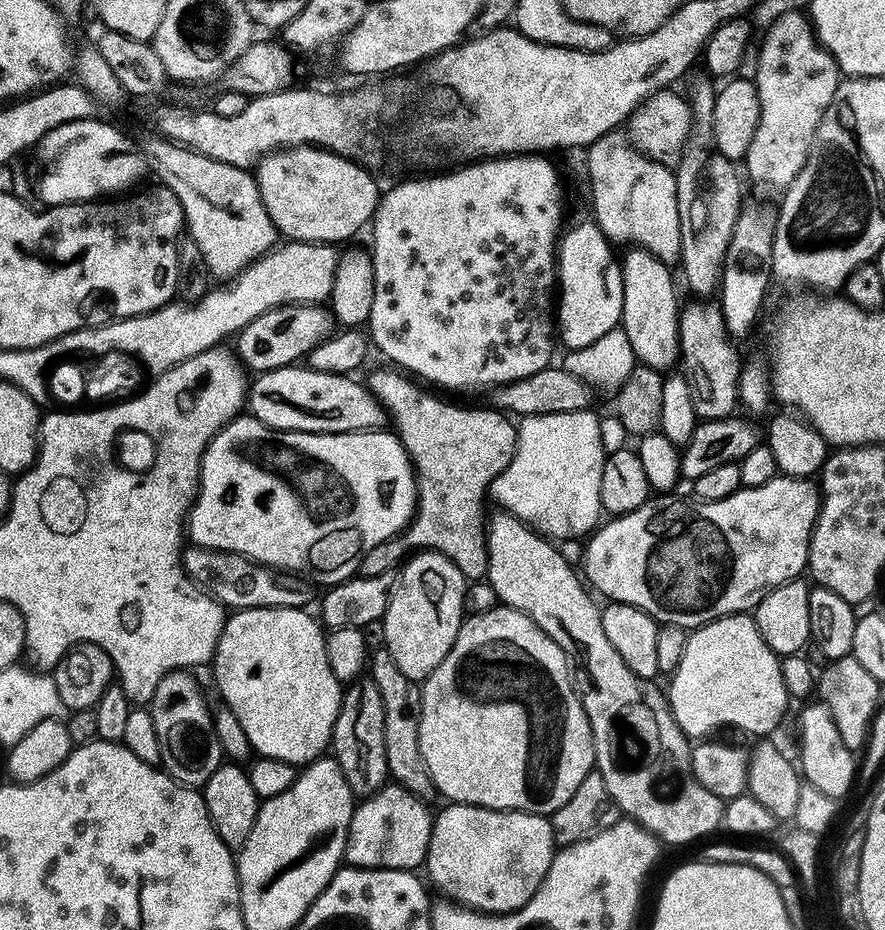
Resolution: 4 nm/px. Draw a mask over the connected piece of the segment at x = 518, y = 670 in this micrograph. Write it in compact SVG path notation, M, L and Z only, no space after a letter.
M495 607L465 619L450 654L423 681L420 753L433 789L441 792L445 801L551 817L578 790L582 778L595 769L592 727L572 687L568 659L558 642L551 640L525 612Z

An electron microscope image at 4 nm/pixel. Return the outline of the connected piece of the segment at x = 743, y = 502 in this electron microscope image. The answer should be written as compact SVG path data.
M777 474L770 482L766 482L766 486L753 488L741 486L734 494L730 494L730 498L722 498L722 502L704 502L695 498L675 500L674 496L672 494L653 495L642 506L638 506L638 510L609 519L609 524L601 523L587 537L588 549L584 552L585 573L583 572L583 575L593 589L596 587L602 595L608 596L604 598L618 604L638 606L643 612L649 612L660 624L676 624L685 630L695 630L701 624L709 624L712 620L723 616L751 613L756 604L762 602L765 592L769 592L771 588L777 588L787 580L797 579L801 575L800 571L803 573L807 569L812 527L816 525L816 519L820 513L820 490L815 479Z

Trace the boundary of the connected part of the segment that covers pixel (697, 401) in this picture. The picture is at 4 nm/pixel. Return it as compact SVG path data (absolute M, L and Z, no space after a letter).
M710 300L694 301L680 311L680 370L690 386L691 402L697 419L717 420L733 415L734 406L737 407L742 359L725 330L724 315L719 305Z

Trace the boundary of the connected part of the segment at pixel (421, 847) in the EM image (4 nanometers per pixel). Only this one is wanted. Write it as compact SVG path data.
M389 782L384 784L372 796L363 797L353 807L348 837L344 847L343 863L353 868L393 868L394 870L416 870L427 861L430 834L432 833L433 809L428 809L423 799L415 796L400 784Z

